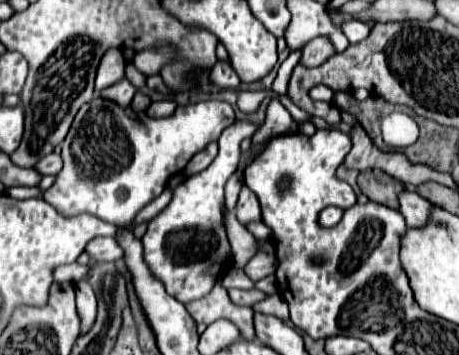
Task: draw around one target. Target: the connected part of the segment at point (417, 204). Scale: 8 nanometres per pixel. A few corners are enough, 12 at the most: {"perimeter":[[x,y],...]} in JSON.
{"perimeter":[[405,191],[399,195],[407,227],[421,229],[429,223],[433,205]]}

